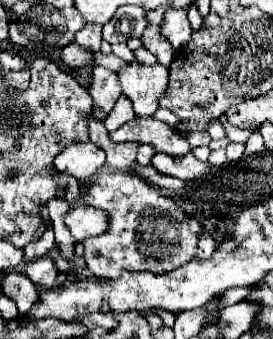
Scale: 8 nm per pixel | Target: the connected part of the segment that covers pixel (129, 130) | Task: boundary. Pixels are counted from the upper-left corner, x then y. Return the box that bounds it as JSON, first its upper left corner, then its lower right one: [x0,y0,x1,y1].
[111,117,193,155]

